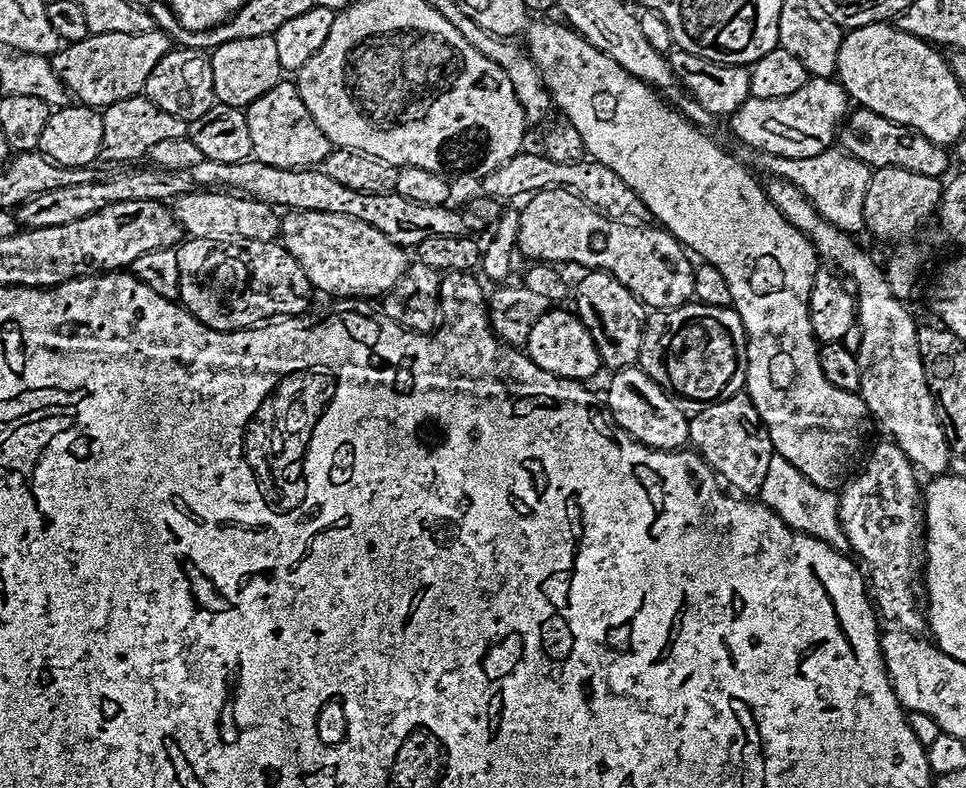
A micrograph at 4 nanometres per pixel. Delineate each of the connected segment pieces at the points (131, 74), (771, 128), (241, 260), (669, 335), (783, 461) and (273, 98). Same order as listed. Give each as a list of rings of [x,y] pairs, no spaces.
[[[159,30],[122,34],[121,32],[97,32],[85,40],[61,47],[51,57],[51,64],[61,82],[79,103],[97,110],[109,104],[143,93],[150,70],[170,51],[168,36]]]
[[[813,76],[802,86],[802,90],[794,90],[794,94],[786,94],[786,98],[763,100],[749,95],[748,100],[742,102],[742,106],[738,106],[738,110],[732,113],[730,123],[732,123],[733,134],[750,148],[749,150],[769,152],[786,158],[811,158],[833,147],[832,139],[835,138],[840,123],[843,120],[845,123],[846,117],[849,115],[848,104],[850,105],[848,93],[835,79],[827,76]]]
[[[185,239],[176,248],[178,274],[180,275],[179,303],[198,322],[219,332],[237,332],[243,328],[254,328],[273,318],[300,318],[308,308],[308,299],[314,296],[306,270],[279,242],[263,244],[257,240],[207,240]]]
[[[689,302],[683,304],[681,308],[669,308],[667,310],[656,310],[651,313],[644,321],[644,337],[642,338],[642,346],[640,347],[640,358],[638,361],[638,367],[640,367],[646,375],[654,382],[658,382],[658,386],[662,391],[671,396],[675,400],[676,405],[679,406],[682,411],[695,414],[701,412],[703,408],[709,408],[712,404],[722,402],[726,398],[731,396],[741,395],[745,391],[744,379],[746,378],[746,366],[748,365],[748,359],[746,358],[746,350],[748,349],[748,336],[744,332],[742,326],[742,318],[736,312],[733,307],[723,308],[722,306],[706,306],[699,302]]]
[[[775,454],[770,458],[770,466],[766,469],[766,478],[762,481],[758,496],[771,512],[776,512],[778,518],[786,522],[788,528],[824,540],[837,550],[845,547],[844,531],[840,528],[837,493],[814,486],[814,482],[810,482],[810,478],[801,474],[786,458]]]
[[[281,79],[269,92],[262,94],[246,109],[252,156],[266,166],[310,168],[323,165],[333,145],[314,122],[310,110],[302,102],[300,92],[291,79]]]

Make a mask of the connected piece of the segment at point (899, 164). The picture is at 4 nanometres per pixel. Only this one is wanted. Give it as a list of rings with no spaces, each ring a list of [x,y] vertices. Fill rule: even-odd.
[[[857,107],[851,113],[850,124],[856,131],[856,149],[851,149],[851,156],[861,160],[872,170],[877,168],[905,168],[918,174],[926,174],[937,178],[943,177],[943,172],[948,168],[950,152],[943,144],[930,142],[921,132],[912,128],[904,128],[895,124],[884,116],[874,114],[868,108]]]

